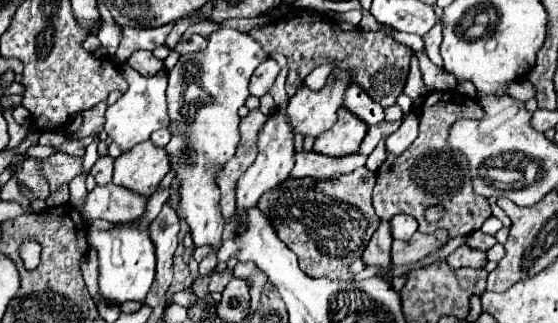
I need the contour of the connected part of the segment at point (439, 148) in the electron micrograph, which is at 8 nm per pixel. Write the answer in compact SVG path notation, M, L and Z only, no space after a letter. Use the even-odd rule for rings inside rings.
M432 92L424 98L420 106L420 134L410 144L410 148L400 154L384 160L384 164L376 172L376 186L374 186L374 206L380 212L380 208L386 208L384 218L390 220L396 214L410 214L420 222L420 232L434 232L440 226L446 226L450 232L450 238L460 234L470 234L478 230L490 216L490 204L484 196L478 196L472 190L472 184L468 180L468 166L464 156L460 156L456 150L450 150L446 144L448 128L458 118L482 118L484 110L474 98L464 96L460 92ZM442 204L446 208L444 218L438 224L428 224L424 218L424 208Z

